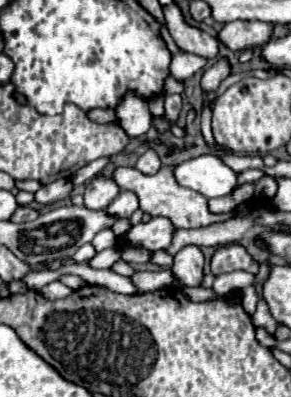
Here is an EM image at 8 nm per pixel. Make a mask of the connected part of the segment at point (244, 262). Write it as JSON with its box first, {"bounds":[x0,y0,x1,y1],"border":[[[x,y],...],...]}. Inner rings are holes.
{"bounds":[210,243,258,275],"border":[[[228,243],[216,249],[212,261],[210,261],[210,269],[214,275],[222,275],[222,273],[230,273],[230,271],[250,271],[250,273],[258,273],[258,261],[238,243]]]}

